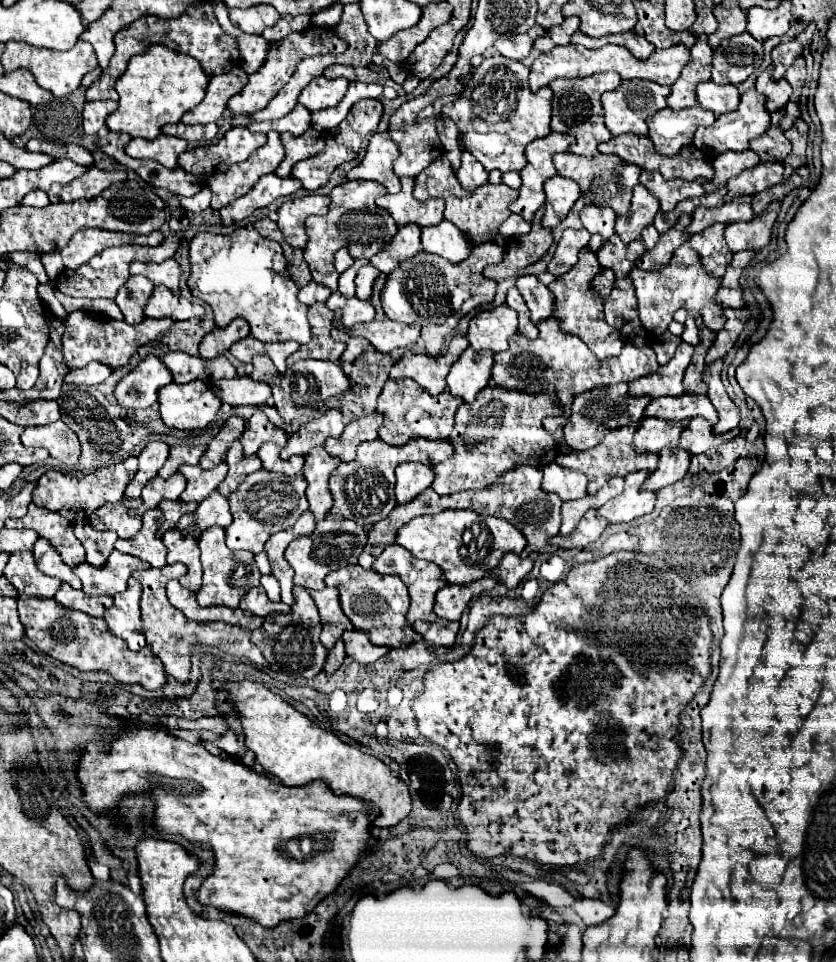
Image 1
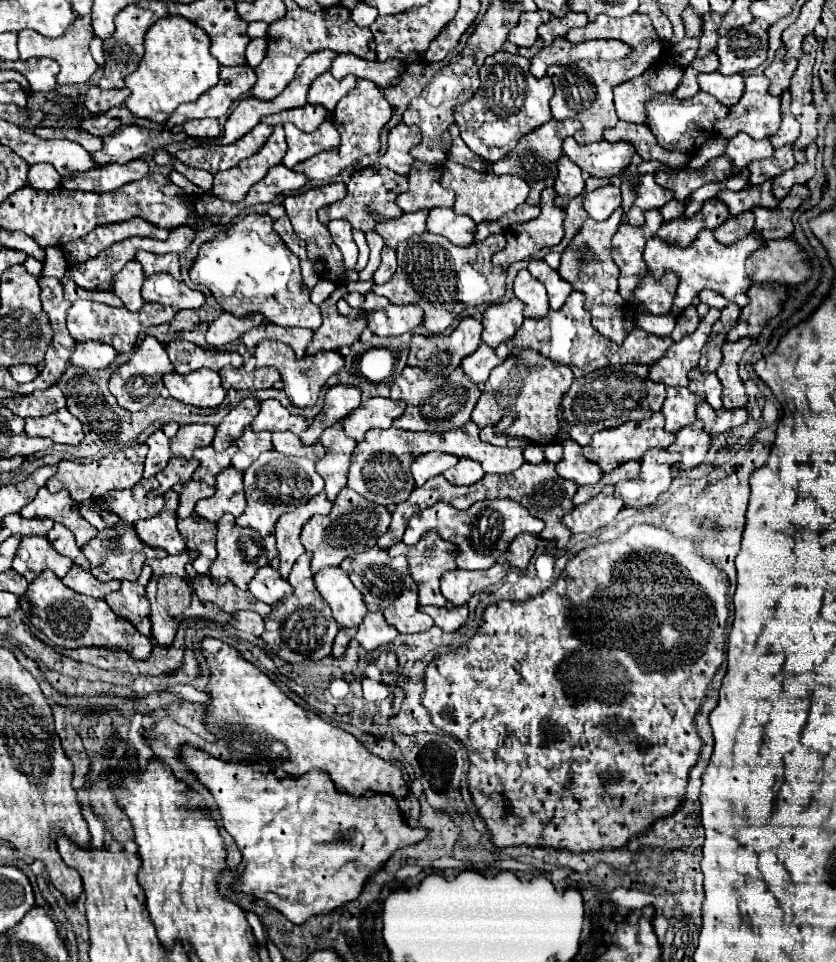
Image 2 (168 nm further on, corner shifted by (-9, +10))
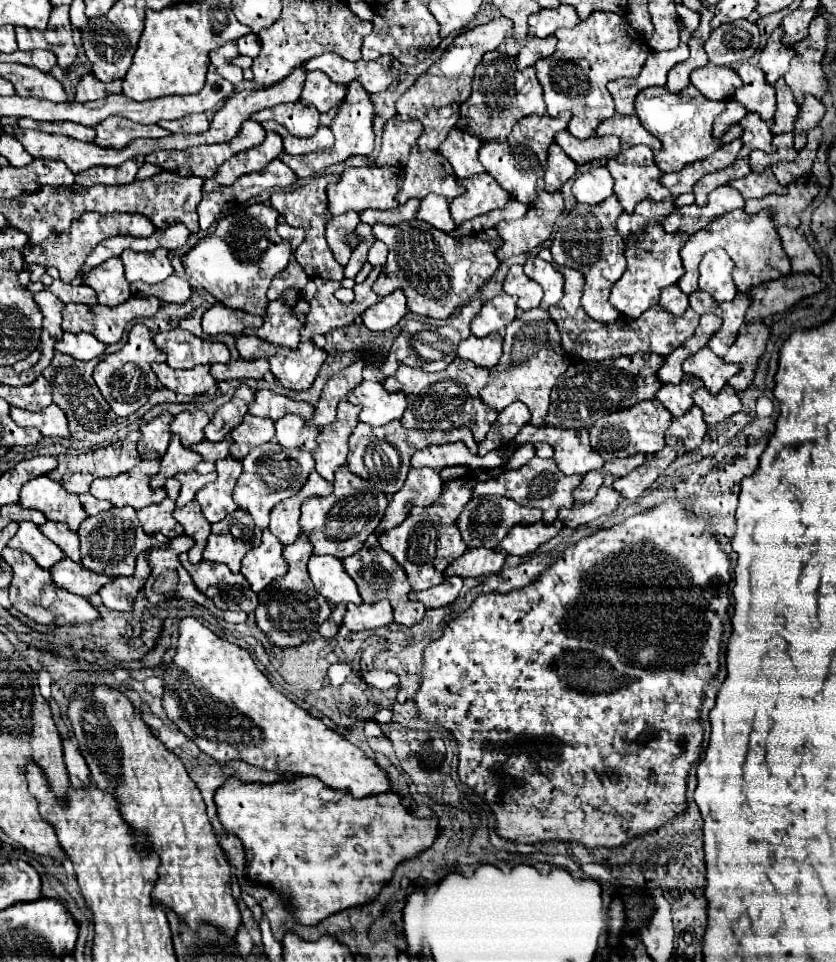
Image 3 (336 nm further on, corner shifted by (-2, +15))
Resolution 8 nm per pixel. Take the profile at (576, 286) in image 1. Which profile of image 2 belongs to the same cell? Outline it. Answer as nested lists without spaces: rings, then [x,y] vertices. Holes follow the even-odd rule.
[[[618,208],[604,222],[596,222],[596,220],[588,218],[582,224],[580,232],[572,238],[572,242],[562,252],[562,260],[560,260],[560,268],[558,268],[558,274],[566,282],[570,282],[574,290],[580,290],[586,296],[584,308],[592,316],[592,326],[600,334],[604,334],[604,338],[616,342],[618,346],[620,346],[620,342],[624,342],[628,332],[634,328],[634,312],[628,306],[628,302],[624,302],[618,296],[618,274],[620,274],[620,270],[616,266],[616,262],[612,262],[612,256],[610,256],[610,242],[612,242],[612,236],[616,234],[616,230],[620,226],[620,214],[622,214],[622,210]]]

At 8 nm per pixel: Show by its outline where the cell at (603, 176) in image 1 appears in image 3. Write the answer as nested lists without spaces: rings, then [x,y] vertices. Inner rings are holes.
[[[561,131],[561,133],[557,133],[555,143],[557,143],[577,165],[593,163],[593,137],[589,137],[589,139],[585,139],[585,141],[579,141],[579,139],[575,139],[569,131]]]

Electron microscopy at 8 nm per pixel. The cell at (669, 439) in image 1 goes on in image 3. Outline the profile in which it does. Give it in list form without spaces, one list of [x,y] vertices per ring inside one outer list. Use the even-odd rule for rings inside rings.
[[[685,377],[679,385],[663,385],[657,391],[657,399],[665,405],[665,409],[673,417],[681,417],[681,413],[685,413],[693,405],[691,393],[699,387],[701,387],[701,379]]]

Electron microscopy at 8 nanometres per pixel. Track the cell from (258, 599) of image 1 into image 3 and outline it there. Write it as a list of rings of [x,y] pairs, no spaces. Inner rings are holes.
[[[269,529],[263,531],[261,545],[251,549],[241,565],[241,573],[249,579],[253,589],[259,593],[265,589],[273,579],[287,573],[287,563],[283,561],[283,545],[273,537]]]

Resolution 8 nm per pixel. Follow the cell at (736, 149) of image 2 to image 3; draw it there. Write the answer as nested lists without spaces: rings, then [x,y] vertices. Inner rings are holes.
[[[747,113],[739,125],[743,127],[743,151],[749,153],[753,149],[761,149],[765,153],[773,151],[773,119],[763,121],[757,113]]]

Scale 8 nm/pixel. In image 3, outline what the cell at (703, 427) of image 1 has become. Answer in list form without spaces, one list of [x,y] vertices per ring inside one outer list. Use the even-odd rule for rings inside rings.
[[[725,385],[721,389],[721,393],[717,393],[717,395],[711,395],[705,387],[697,389],[693,393],[693,401],[703,411],[705,423],[709,427],[714,427],[721,421],[725,421],[727,417],[731,417],[733,413],[741,411],[738,393],[735,389],[729,389],[729,385]]]

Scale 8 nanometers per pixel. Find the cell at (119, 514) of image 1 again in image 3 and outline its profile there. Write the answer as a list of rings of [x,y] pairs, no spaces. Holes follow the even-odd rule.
[[[145,461],[145,465],[137,465],[131,471],[125,471],[117,477],[97,479],[91,483],[91,495],[97,499],[107,499],[115,507],[131,505],[135,509],[143,509],[147,505],[159,503],[167,493],[165,489],[151,489],[149,481],[159,472],[159,461]]]

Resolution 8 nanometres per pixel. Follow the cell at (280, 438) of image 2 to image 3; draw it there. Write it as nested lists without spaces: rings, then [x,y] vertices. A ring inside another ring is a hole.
[[[287,413],[285,417],[275,421],[275,427],[277,427],[275,441],[281,447],[301,447],[307,451],[315,451],[315,447],[317,447],[315,439],[321,429],[307,425],[307,421],[303,417]]]

